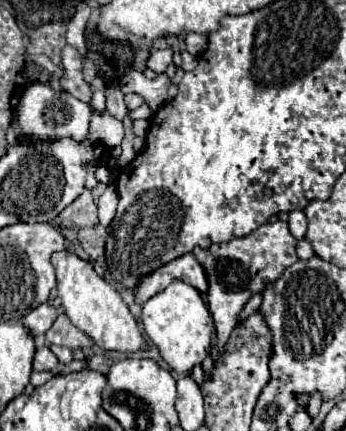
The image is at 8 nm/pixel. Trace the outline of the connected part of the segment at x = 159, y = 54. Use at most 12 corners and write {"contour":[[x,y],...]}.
{"contour":[[151,50],[147,66],[157,74],[171,64],[173,50]]}

